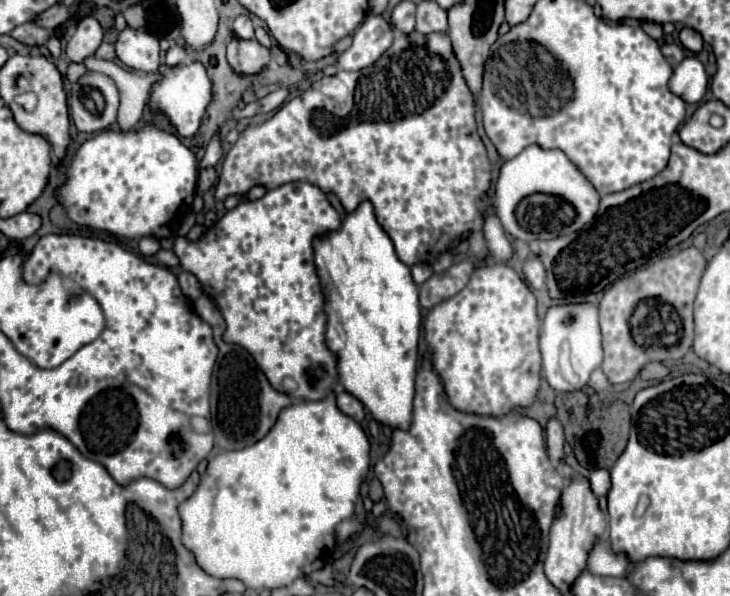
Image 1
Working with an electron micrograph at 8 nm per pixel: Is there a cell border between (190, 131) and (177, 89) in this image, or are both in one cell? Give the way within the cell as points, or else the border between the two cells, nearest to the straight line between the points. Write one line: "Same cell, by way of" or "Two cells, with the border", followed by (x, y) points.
Same cell, by way of (182, 110)

